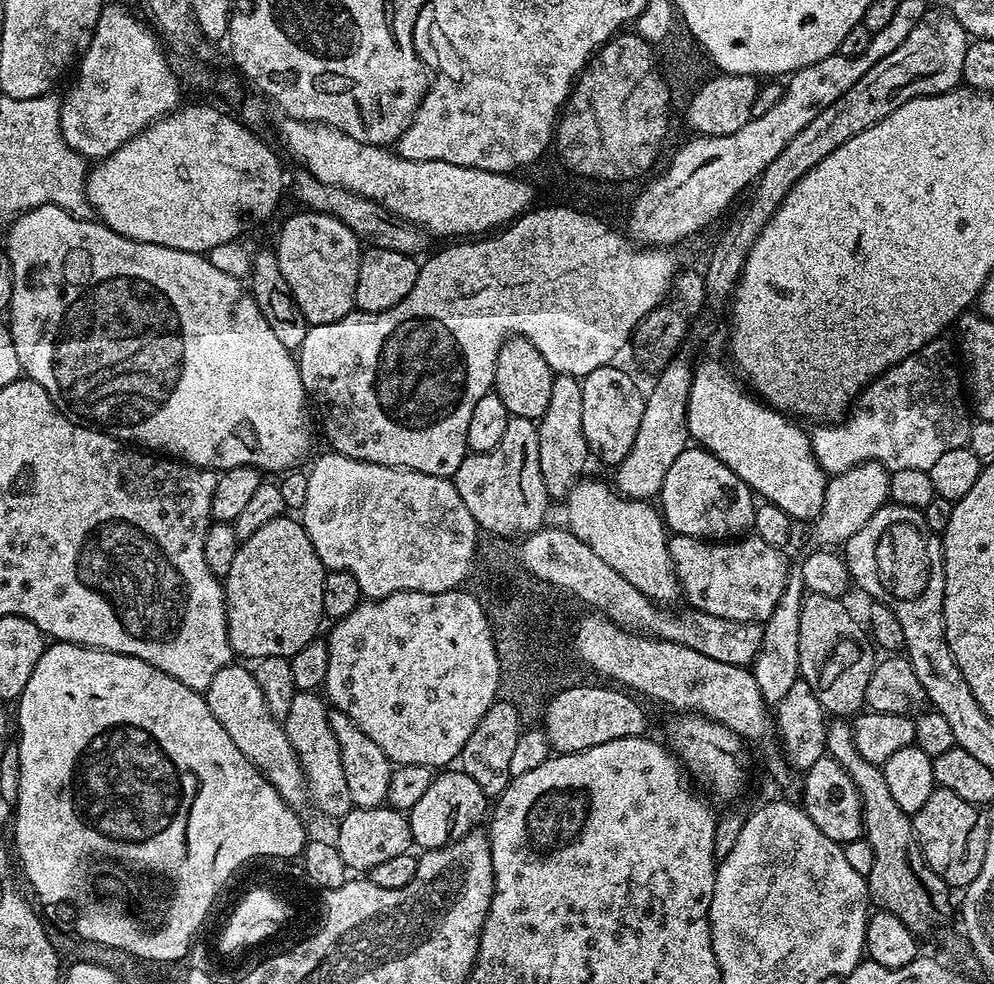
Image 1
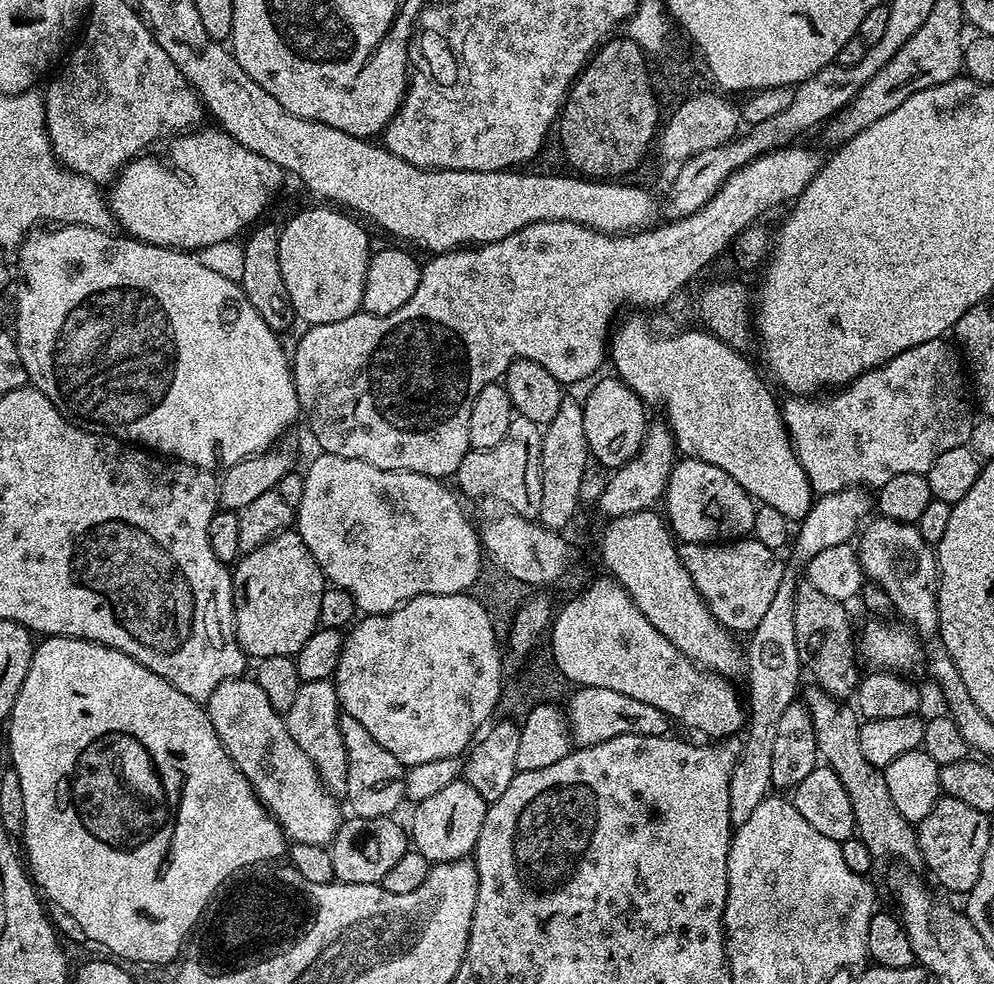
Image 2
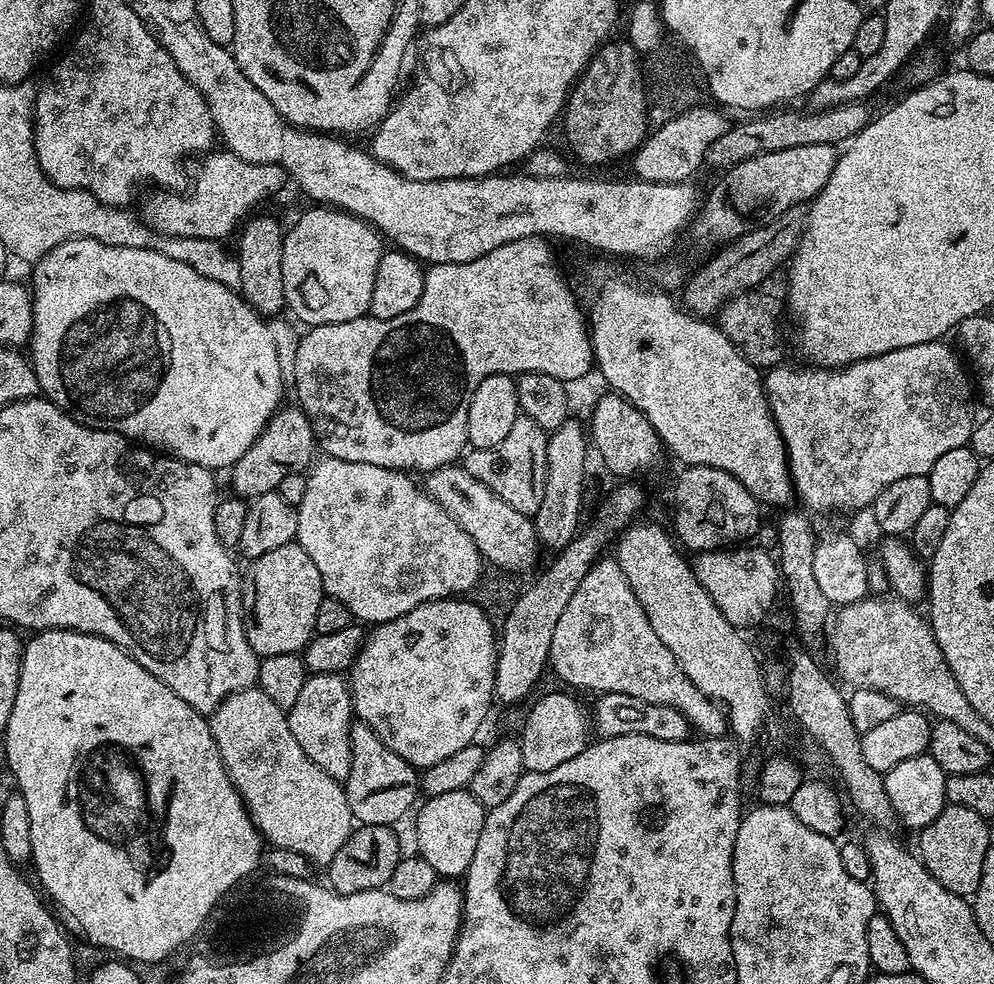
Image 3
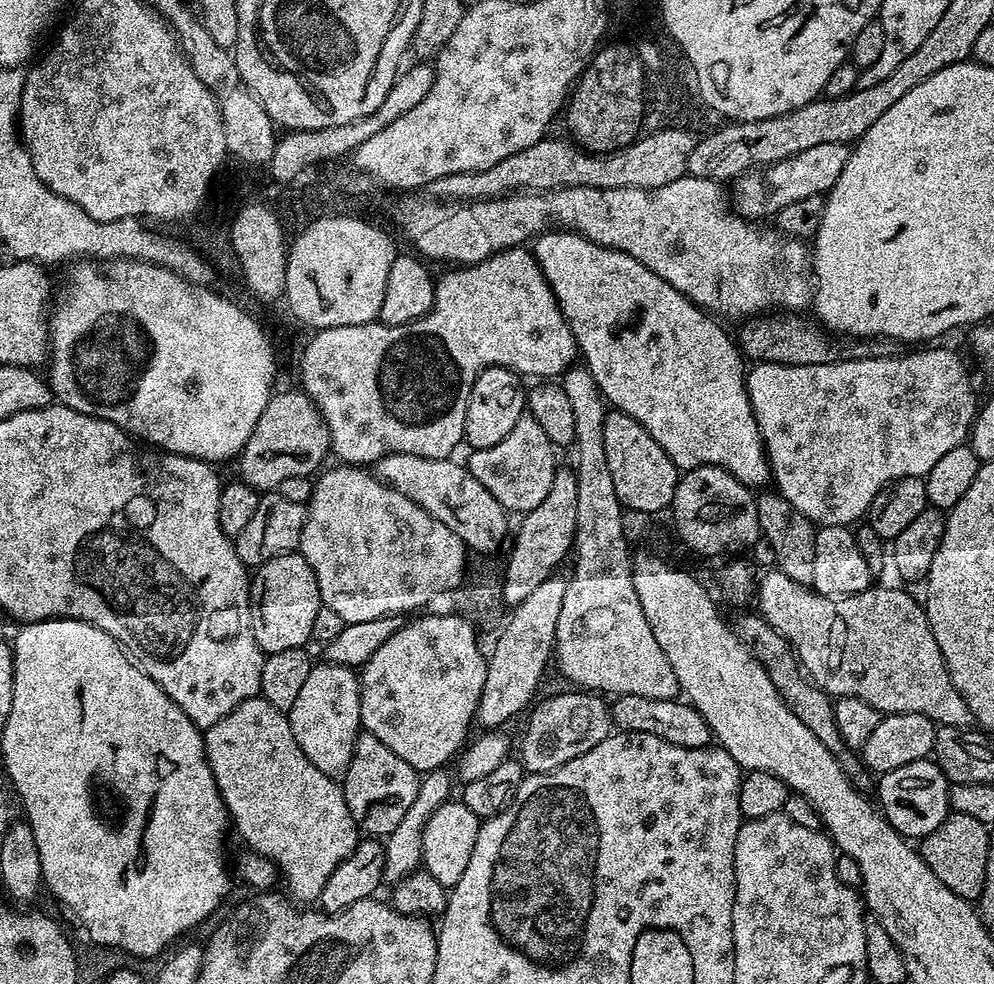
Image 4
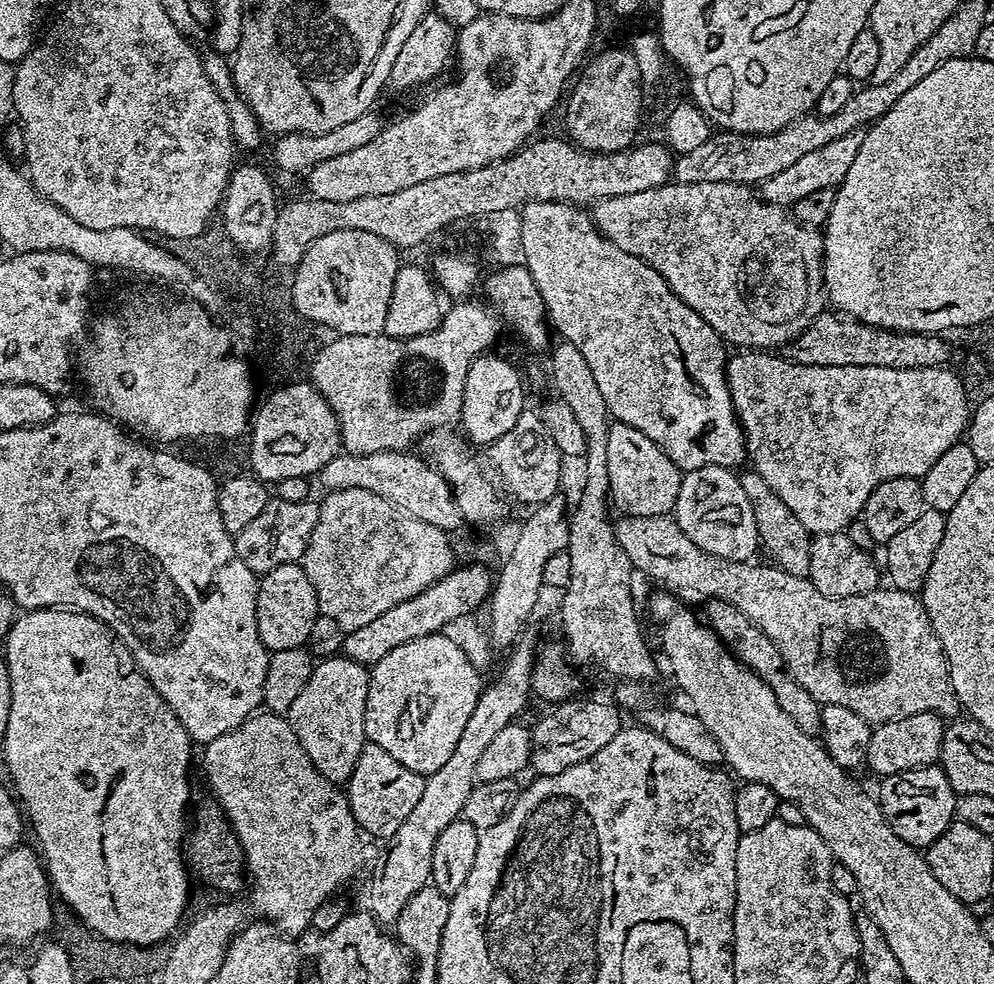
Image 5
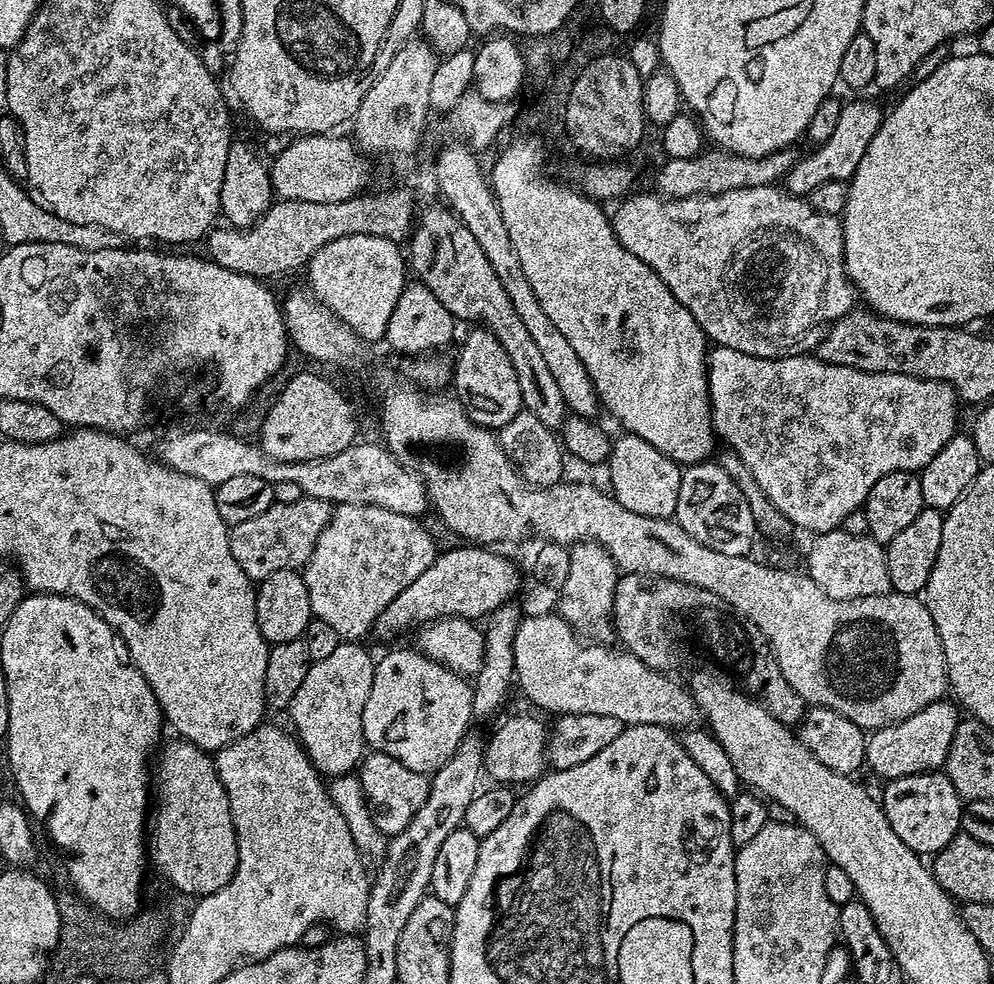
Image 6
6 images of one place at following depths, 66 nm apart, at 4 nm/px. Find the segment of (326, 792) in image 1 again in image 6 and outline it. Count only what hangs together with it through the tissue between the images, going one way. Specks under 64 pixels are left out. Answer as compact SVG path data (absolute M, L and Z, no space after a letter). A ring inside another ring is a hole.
M341 642L338 650L332 651L327 658L313 660L308 665L302 687L298 690L298 694L294 694L290 706L286 709L287 715L292 715L291 727L301 748L307 754L308 761L324 778L355 773L366 755L362 710L366 710L366 698L370 698L370 686L374 686L376 660L362 645L363 643L360 642Z

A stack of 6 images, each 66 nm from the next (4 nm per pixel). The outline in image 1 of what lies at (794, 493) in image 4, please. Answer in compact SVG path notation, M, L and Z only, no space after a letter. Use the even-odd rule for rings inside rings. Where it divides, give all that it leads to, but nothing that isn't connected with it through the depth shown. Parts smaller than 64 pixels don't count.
M944 338L931 340L922 346L922 350L902 358L902 362L887 368L877 380L865 386L843 419L839 422L824 422L813 427L816 429L811 429L812 449L825 474L845 472L850 470L850 466L868 461L880 463L890 473L898 470L929 472L941 454L967 445L974 420L966 403L966 388L962 383L962 368L957 353L953 345L951 348L946 341Z

